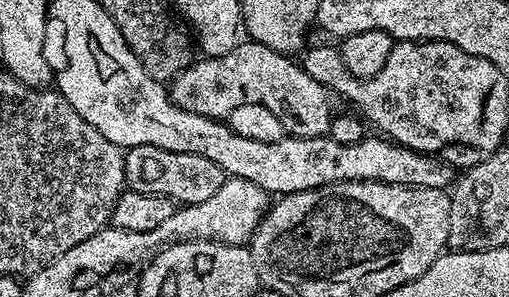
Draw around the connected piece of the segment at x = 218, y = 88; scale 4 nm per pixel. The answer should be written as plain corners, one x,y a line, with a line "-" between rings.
252,40
238,41
234,50
218,58
198,57
190,62
187,69
175,75
168,83
167,89
169,99
179,108
218,120
228,119
229,114
235,112
235,108
240,108
242,104
263,104
263,108
279,116
279,124
283,124
286,135
294,138
326,137
329,125
335,117
334,99
329,87
319,84
319,80
311,80
311,76
307,76
307,72
301,67
300,61
294,60
288,54
280,54
267,48
267,44

